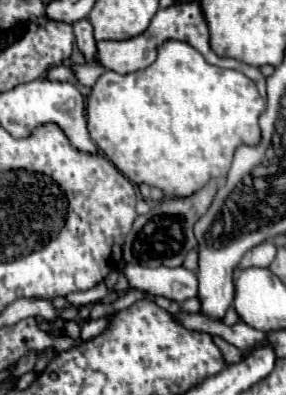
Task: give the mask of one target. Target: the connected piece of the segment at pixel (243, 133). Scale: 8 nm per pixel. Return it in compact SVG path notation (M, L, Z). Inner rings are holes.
M165 41L165 43L159 47L157 59L155 59L147 69L133 71L133 73L127 73L127 75L119 75L119 73L107 71L107 73L103 73L103 75L97 79L97 83L91 87L91 93L89 93L89 99L87 99L87 129L89 129L89 135L91 135L91 139L95 141L95 145L103 151L103 155L105 155L109 161L113 161L115 167L117 167L131 183L137 183L137 185L141 185L141 183L153 185L153 187L161 189L167 197L189 197L191 193L199 191L211 177L225 177L225 175L227 175L237 145L241 145L241 143L257 145L257 143L259 143L261 133L259 133L257 117L263 113L263 109L265 109L265 99L259 95L255 83L249 81L243 73L233 71L233 69L221 69L221 67L209 65L197 49L193 49L191 45L187 45L187 43L183 43L183 41Z

